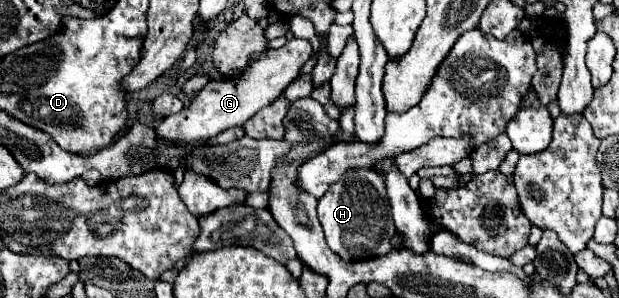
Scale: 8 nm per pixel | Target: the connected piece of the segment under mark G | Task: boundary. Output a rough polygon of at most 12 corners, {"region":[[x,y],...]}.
{"region":[[312,43],[252,57],[238,81],[208,83],[156,121],[170,141],[244,125],[300,75]]}

